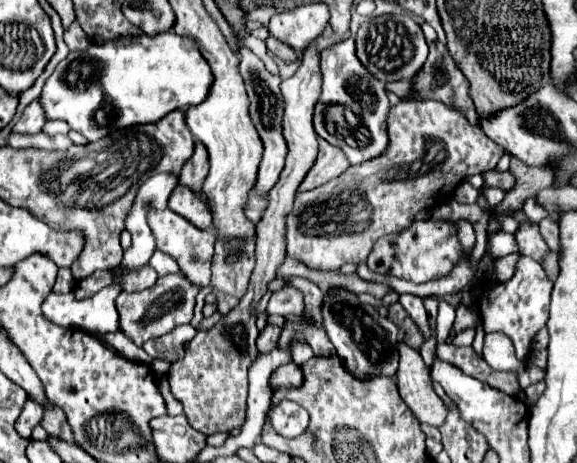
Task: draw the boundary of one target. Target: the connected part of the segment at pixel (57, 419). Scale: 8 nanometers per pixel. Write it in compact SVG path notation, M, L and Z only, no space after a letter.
M50 404L50 410L46 410L46 416L42 420L42 428L48 432L48 436L56 436L70 444L76 444L72 428L66 420L66 414L62 414L62 410L58 410L58 406Z

